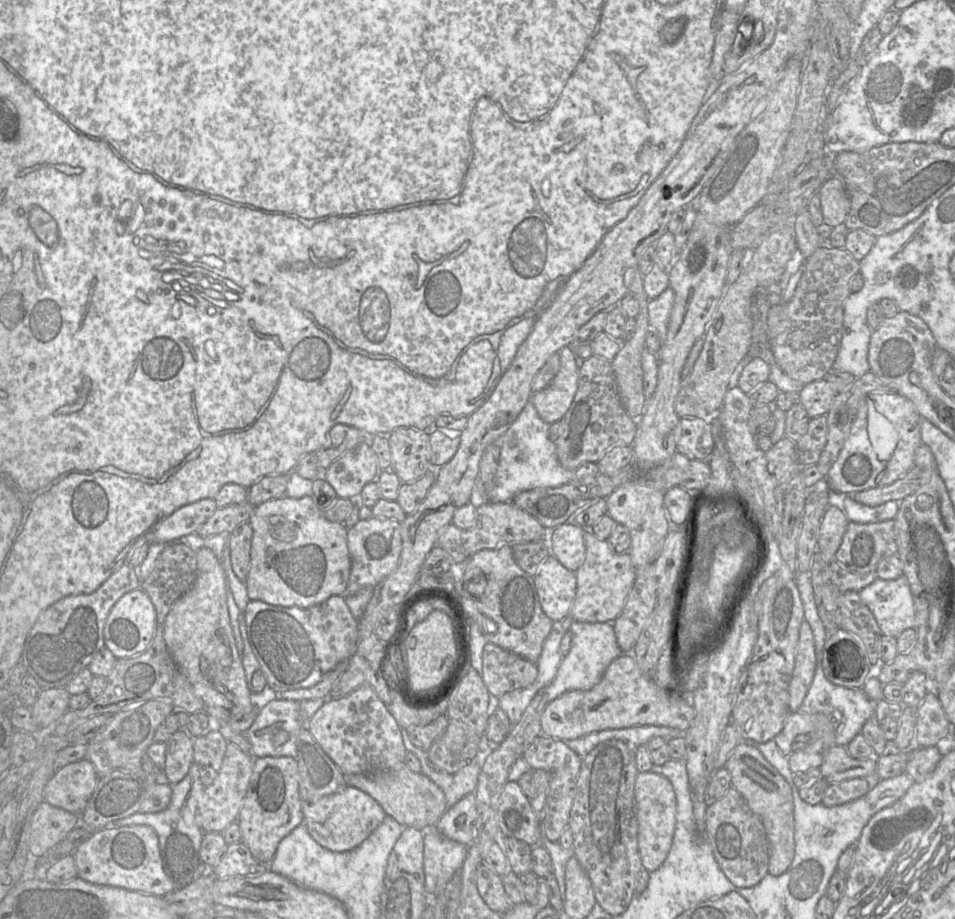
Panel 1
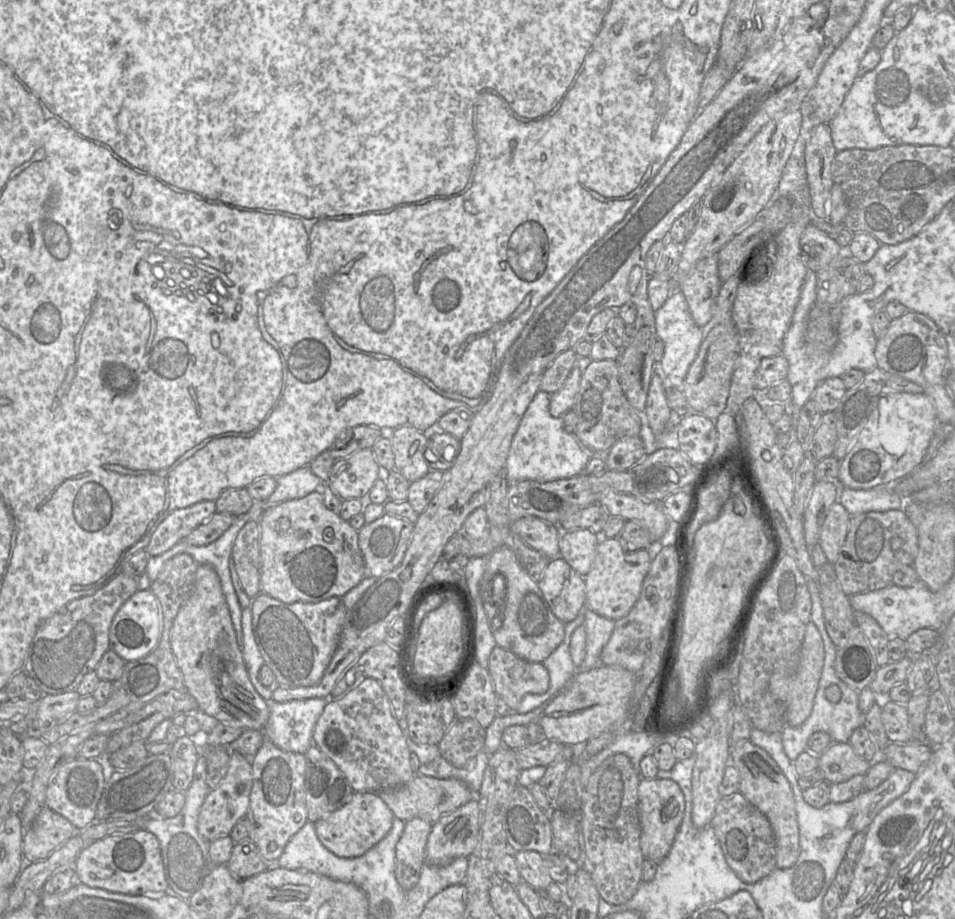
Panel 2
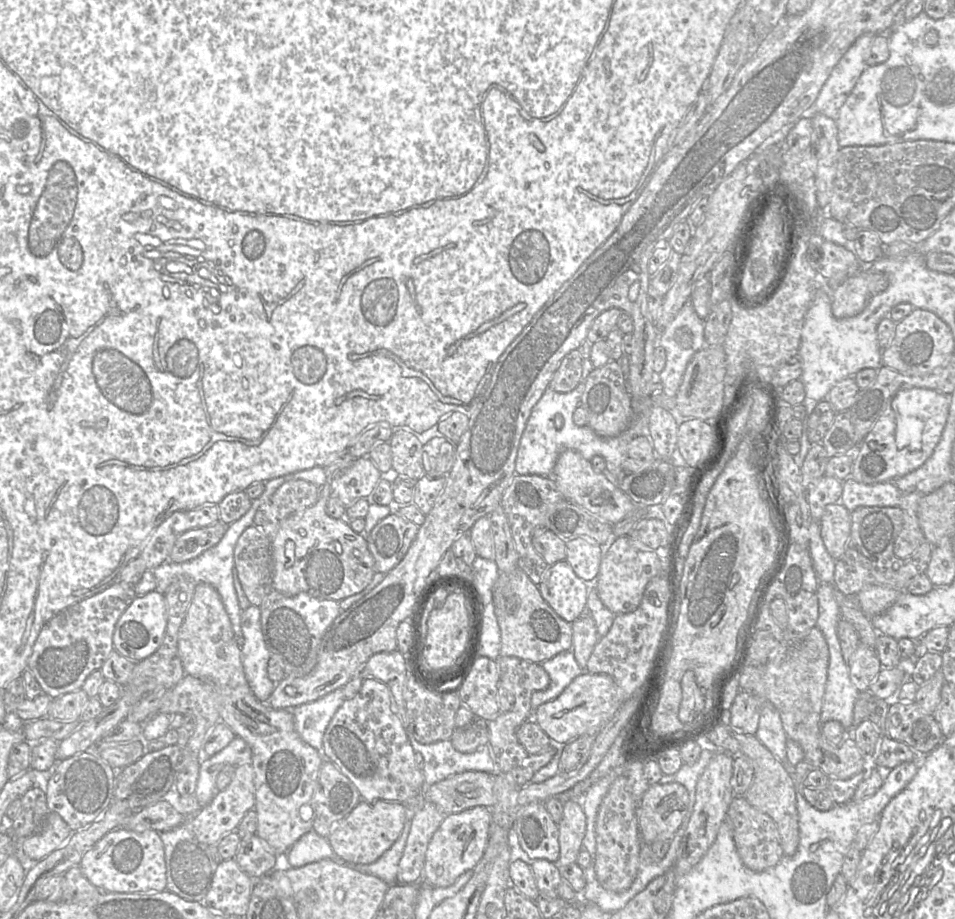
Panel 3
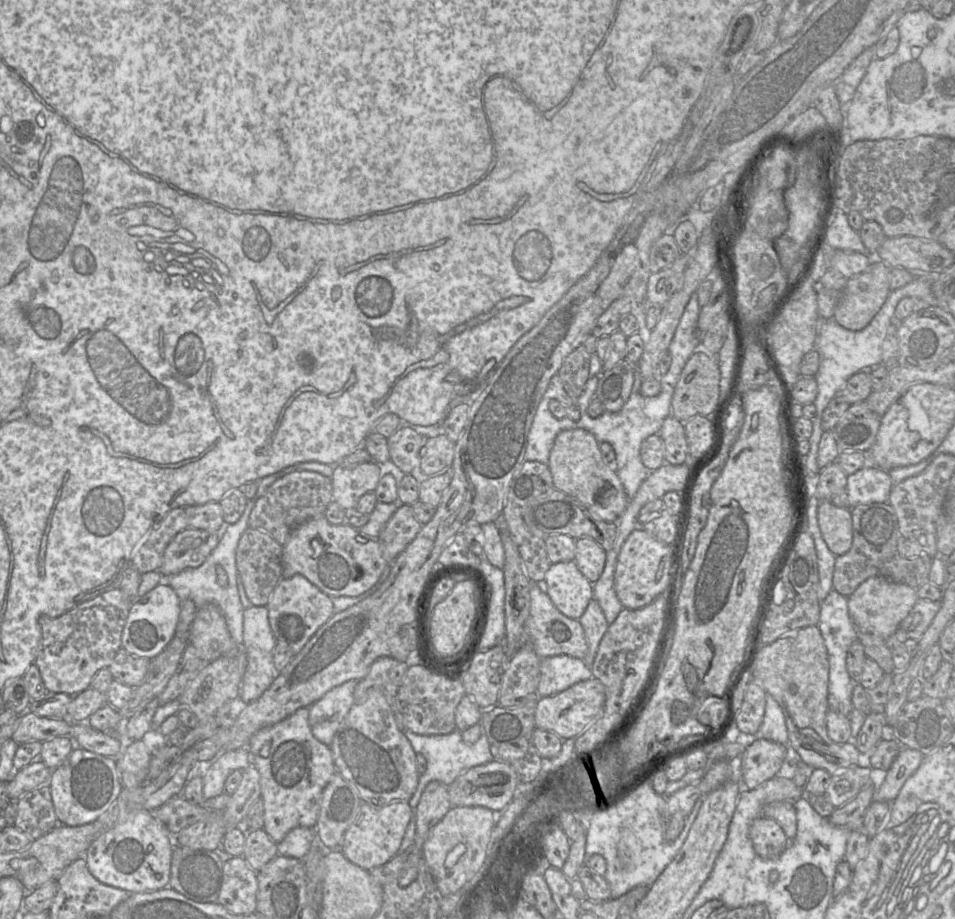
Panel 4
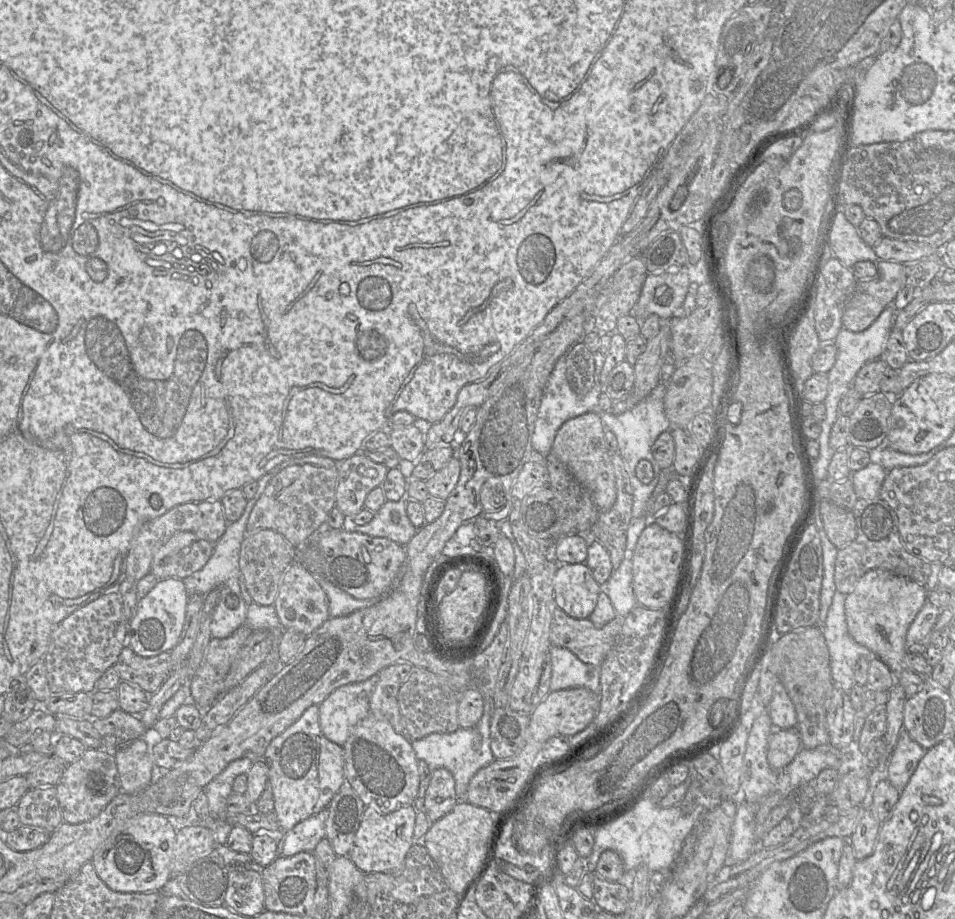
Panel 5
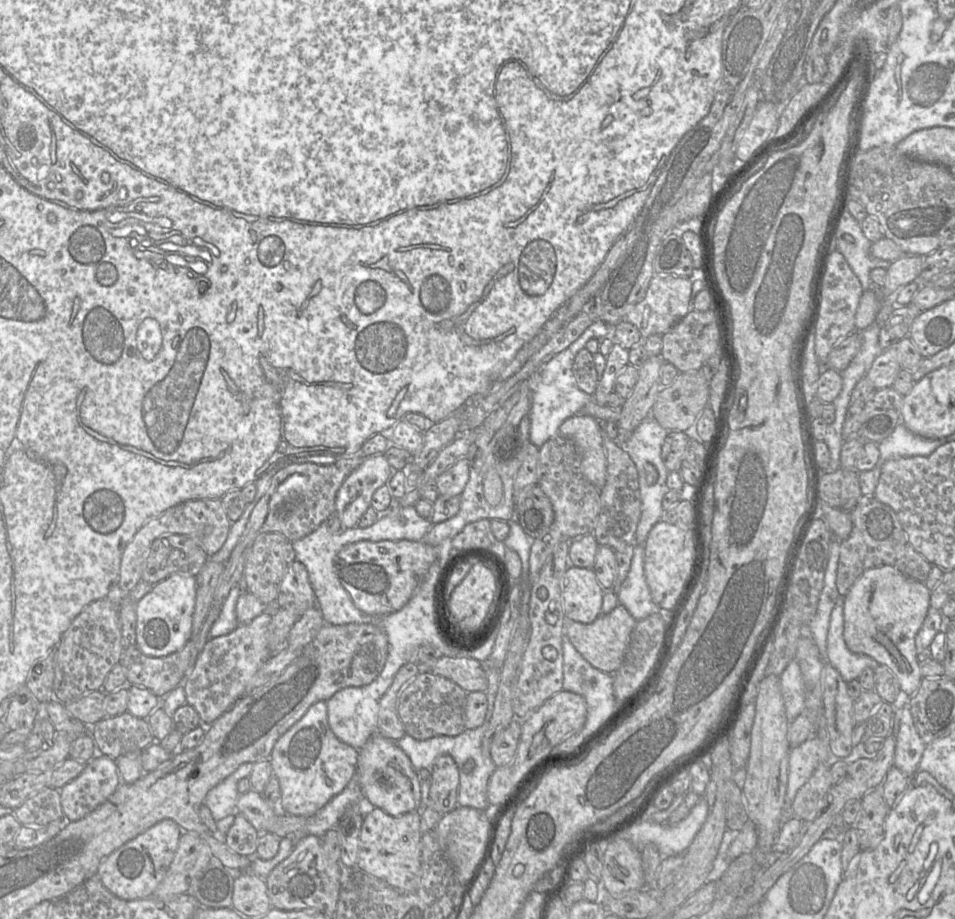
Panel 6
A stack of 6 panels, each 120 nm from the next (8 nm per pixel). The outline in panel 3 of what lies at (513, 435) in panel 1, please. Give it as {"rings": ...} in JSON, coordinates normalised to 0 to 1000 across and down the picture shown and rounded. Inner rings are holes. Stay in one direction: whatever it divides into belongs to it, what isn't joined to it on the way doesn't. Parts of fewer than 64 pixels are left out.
{"rings":[[[612,413],[608,415],[603,422],[597,427],[585,428],[574,421],[568,432],[557,444],[557,448],[551,460],[551,465],[546,474],[540,503],[539,503],[539,516],[541,517],[564,517],[564,518],[578,518],[582,502],[592,489],[600,489],[606,492],[613,499],[619,503],[622,496],[628,495],[635,502],[635,509],[637,517],[639,517],[644,523],[650,516],[657,516],[651,514],[650,506],[655,498],[655,492],[658,484],[662,478],[667,474],[679,472],[679,441],[670,440],[669,443],[665,443],[669,447],[667,459],[652,469],[645,476],[629,476],[625,473],[617,464],[604,464],[600,458],[600,449],[607,441],[608,433],[613,423]],[[583,450],[590,453],[590,462],[586,467],[583,467],[580,460],[580,455]]]}

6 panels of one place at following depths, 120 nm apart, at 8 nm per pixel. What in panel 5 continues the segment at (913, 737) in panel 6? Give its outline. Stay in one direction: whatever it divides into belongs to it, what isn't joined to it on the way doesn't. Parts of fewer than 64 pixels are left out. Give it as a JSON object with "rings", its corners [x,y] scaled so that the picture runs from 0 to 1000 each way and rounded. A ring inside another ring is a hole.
{"rings":[[[945,792],[928,832],[928,848],[943,862],[956,844],[969,819],[970,816]]]}

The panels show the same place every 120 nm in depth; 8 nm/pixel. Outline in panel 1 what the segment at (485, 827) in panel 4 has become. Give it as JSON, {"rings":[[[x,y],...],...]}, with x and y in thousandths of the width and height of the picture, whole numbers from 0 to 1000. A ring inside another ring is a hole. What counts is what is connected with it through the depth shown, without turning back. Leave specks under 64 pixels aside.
{"rings":[[[492,863],[464,885],[457,901],[464,910],[491,921],[497,909],[499,888],[498,867]]]}

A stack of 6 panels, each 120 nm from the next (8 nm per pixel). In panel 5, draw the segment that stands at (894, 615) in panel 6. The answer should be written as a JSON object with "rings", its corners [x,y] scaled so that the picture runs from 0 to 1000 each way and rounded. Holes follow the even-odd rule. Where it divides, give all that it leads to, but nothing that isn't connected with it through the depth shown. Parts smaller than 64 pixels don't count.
{"rings":[[[917,618],[908,621],[885,649],[885,671],[890,692],[931,726],[937,741],[946,748],[950,761],[962,753],[968,744],[968,739],[949,723],[949,690],[971,654],[971,643],[958,632]]]}

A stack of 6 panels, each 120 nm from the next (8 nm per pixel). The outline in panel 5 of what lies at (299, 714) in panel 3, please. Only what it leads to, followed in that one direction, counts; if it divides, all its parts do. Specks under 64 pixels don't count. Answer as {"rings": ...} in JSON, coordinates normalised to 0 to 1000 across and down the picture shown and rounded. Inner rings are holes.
{"rings":[[[397,732],[382,741],[357,746],[333,767],[335,792],[343,805],[359,813],[373,789],[387,779],[387,760],[396,740]]]}

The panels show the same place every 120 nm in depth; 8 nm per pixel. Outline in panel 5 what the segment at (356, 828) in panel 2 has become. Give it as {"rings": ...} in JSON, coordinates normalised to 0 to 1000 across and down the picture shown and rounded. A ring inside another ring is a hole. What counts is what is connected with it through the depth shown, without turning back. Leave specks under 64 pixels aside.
{"rings":[[[432,876],[421,877],[402,886],[391,877],[382,878],[364,934],[379,950],[416,950],[420,948],[425,930],[434,917],[436,882]]]}

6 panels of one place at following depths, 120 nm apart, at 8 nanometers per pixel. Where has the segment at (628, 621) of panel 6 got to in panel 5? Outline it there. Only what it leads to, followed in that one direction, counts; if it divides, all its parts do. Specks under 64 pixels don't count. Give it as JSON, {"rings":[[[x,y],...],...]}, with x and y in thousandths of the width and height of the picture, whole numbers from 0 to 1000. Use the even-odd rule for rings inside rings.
{"rings":[[[584,661],[578,672],[576,699],[597,707],[614,723],[628,725],[642,703],[653,672],[646,669],[630,683],[624,683],[617,672],[599,672]]]}

